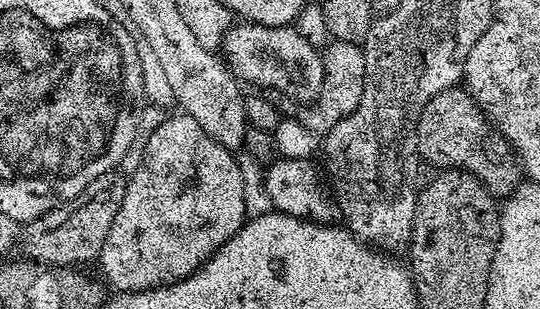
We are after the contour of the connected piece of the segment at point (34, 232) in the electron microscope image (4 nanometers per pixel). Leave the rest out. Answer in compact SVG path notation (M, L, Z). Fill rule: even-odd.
M116 170L103 173L95 177L95 181L91 181L91 185L84 187L74 199L57 204L37 219L28 220L19 235L20 246L25 246L25 251L29 254L26 256L42 265L55 267L85 265L81 263L89 263L92 259L94 262L100 256L103 245L107 241L107 233L111 233L111 225L115 221L115 213L119 213L119 205L123 205L126 180L120 177L122 178Z

